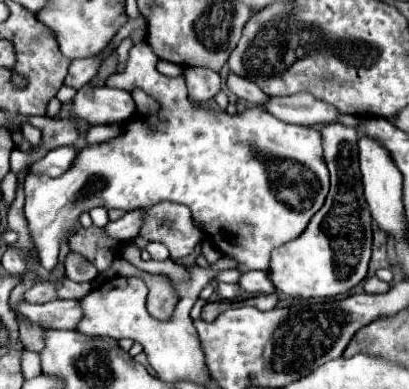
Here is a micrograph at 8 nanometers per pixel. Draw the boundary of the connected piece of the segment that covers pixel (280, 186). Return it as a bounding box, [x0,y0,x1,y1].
[24,41,330,273]

